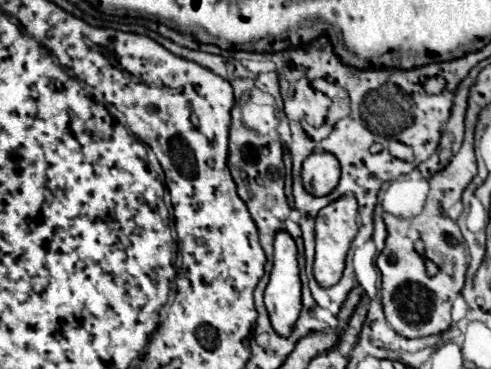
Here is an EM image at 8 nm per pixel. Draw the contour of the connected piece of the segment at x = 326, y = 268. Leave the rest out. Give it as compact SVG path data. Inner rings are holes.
M344 195L336 201L332 201L330 205L326 205L324 209L320 209L320 213L316 215L316 261L314 261L314 277L322 287L330 287L334 283L340 281L342 271L344 271L344 259L346 253L350 249L352 239L358 233L358 205L356 205L356 197L352 195Z

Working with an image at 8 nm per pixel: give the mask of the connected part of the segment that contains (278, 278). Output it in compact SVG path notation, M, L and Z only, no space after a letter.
M280 231L280 233L276 233L276 239L274 239L274 269L270 273L270 281L264 291L264 303L266 303L266 309L270 313L270 321L272 321L272 327L276 329L276 333L280 333L280 335L290 333L290 329L296 323L300 309L302 309L300 297L302 297L302 293L300 293L298 249L296 249L296 243L290 237L290 233Z

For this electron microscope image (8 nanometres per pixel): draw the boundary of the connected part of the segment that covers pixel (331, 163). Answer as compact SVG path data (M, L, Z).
M310 153L302 167L302 179L304 187L312 195L326 195L338 185L340 163L336 161L336 157L332 157L332 153Z

